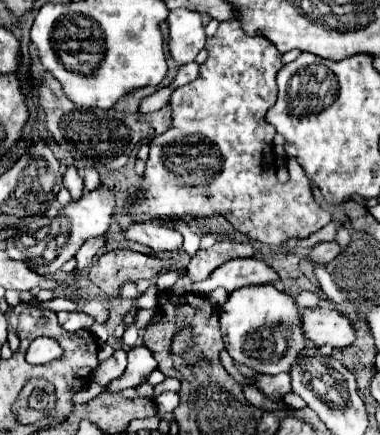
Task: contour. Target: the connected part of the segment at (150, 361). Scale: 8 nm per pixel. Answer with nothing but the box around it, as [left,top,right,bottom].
[105,345,157,393]

